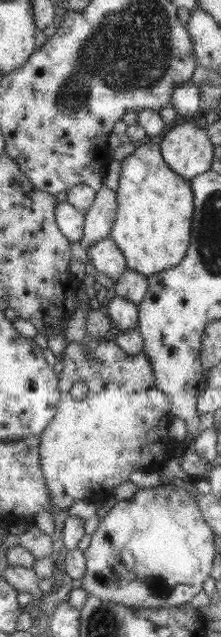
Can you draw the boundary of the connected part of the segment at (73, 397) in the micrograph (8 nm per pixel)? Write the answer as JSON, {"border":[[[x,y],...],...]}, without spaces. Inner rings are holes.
{"border":[[[100,340],[96,349],[92,350],[88,346],[78,343],[69,342],[65,347],[63,370],[57,374],[59,378],[60,401],[57,407],[57,413],[50,421],[50,424],[40,436],[40,445],[38,454],[40,454],[40,470],[44,474],[44,483],[49,489],[51,495],[51,513],[54,515],[57,511],[66,510],[76,503],[76,500],[86,499],[92,503],[98,504],[101,501],[109,499],[113,494],[112,491],[118,485],[129,480],[129,476],[134,471],[150,472],[158,471],[166,459],[172,459],[182,448],[181,443],[170,439],[168,436],[168,425],[173,419],[174,414],[170,412],[170,400],[166,394],[162,394],[155,386],[154,372],[151,363],[146,357],[146,354],[141,351],[138,355],[130,355],[113,340]]]}

